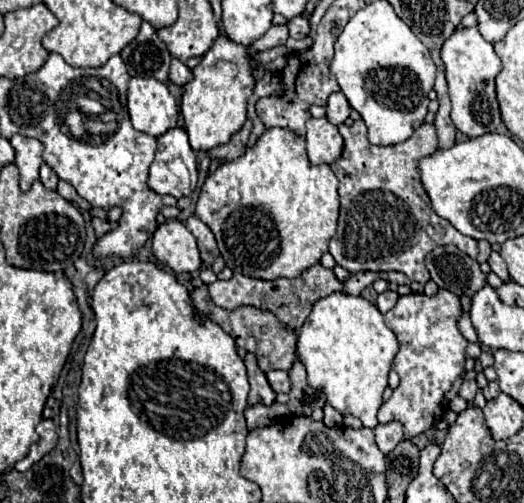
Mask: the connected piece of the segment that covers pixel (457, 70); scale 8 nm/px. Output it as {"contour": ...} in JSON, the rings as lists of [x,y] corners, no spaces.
{"contour":[[[477,26],[455,30],[441,48],[441,60],[445,64],[449,98],[453,104],[451,118],[457,130],[463,132],[467,138],[495,132],[501,124],[501,114],[495,100],[495,76],[501,70],[501,60],[495,54],[493,44],[479,34]]]}

